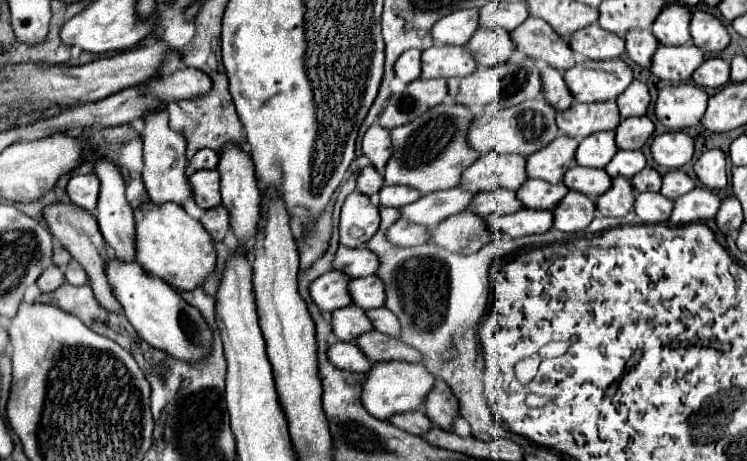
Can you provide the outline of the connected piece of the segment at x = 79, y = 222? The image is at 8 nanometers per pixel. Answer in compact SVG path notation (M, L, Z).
M52 204L44 210L44 222L48 226L48 230L52 232L52 236L56 240L60 240L60 244L74 256L74 260L80 262L80 266L86 270L88 278L90 278L90 286L94 290L94 296L98 300L98 304L114 314L122 314L122 306L118 306L118 300L114 298L114 294L110 294L110 282L106 282L106 258L108 258L108 250L106 250L106 242L98 230L96 218L90 216L86 210L76 208L74 204Z

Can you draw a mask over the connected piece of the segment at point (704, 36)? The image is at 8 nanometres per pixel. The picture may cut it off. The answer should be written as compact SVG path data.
M696 10L690 24L692 42L708 54L716 54L730 44L730 34L720 18L706 10Z

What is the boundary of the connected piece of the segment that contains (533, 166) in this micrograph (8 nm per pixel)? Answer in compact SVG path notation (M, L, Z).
M564 134L558 136L550 146L544 146L536 154L528 156L526 172L530 178L542 178L548 182L562 182L562 174L570 166L574 166L574 154L578 148L576 138L566 138Z

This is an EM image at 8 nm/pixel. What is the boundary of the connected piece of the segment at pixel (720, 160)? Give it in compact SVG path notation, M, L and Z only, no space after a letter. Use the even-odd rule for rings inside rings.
M712 148L704 152L696 164L694 172L704 186L710 190L720 190L726 186L726 154L720 148Z

